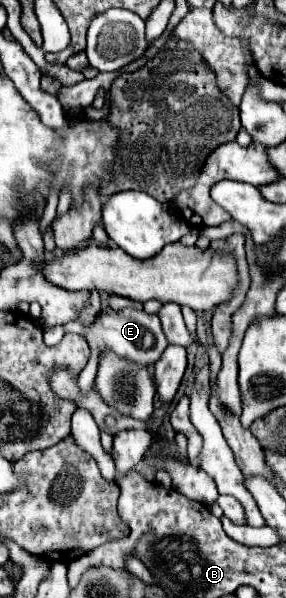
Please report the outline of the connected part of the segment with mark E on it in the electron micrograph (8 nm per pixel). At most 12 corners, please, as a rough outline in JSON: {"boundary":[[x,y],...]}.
{"boundary":[[107,308],[81,334],[90,358],[78,377],[85,393],[94,383],[98,356],[111,350],[151,366],[169,344],[159,318],[145,310]]}

